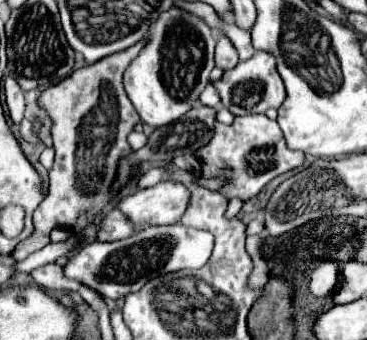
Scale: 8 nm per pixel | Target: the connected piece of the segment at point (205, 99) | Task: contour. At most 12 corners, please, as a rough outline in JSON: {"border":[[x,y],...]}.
{"border":[[213,84],[199,96],[203,106],[217,108],[221,104],[221,98],[217,94]]}

